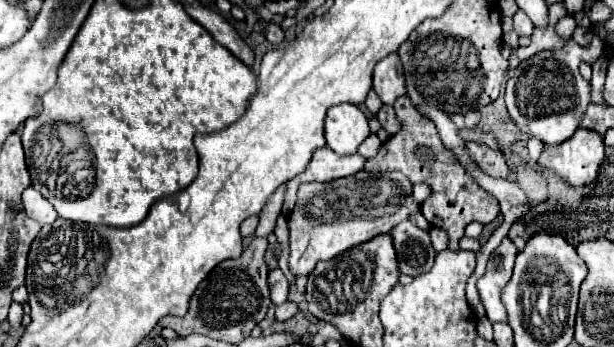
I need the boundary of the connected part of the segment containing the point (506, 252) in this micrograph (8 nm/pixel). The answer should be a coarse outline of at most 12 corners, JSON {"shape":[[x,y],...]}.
{"shape":[[509,238],[477,280],[489,322],[507,322],[501,292],[511,280],[517,248]]}

